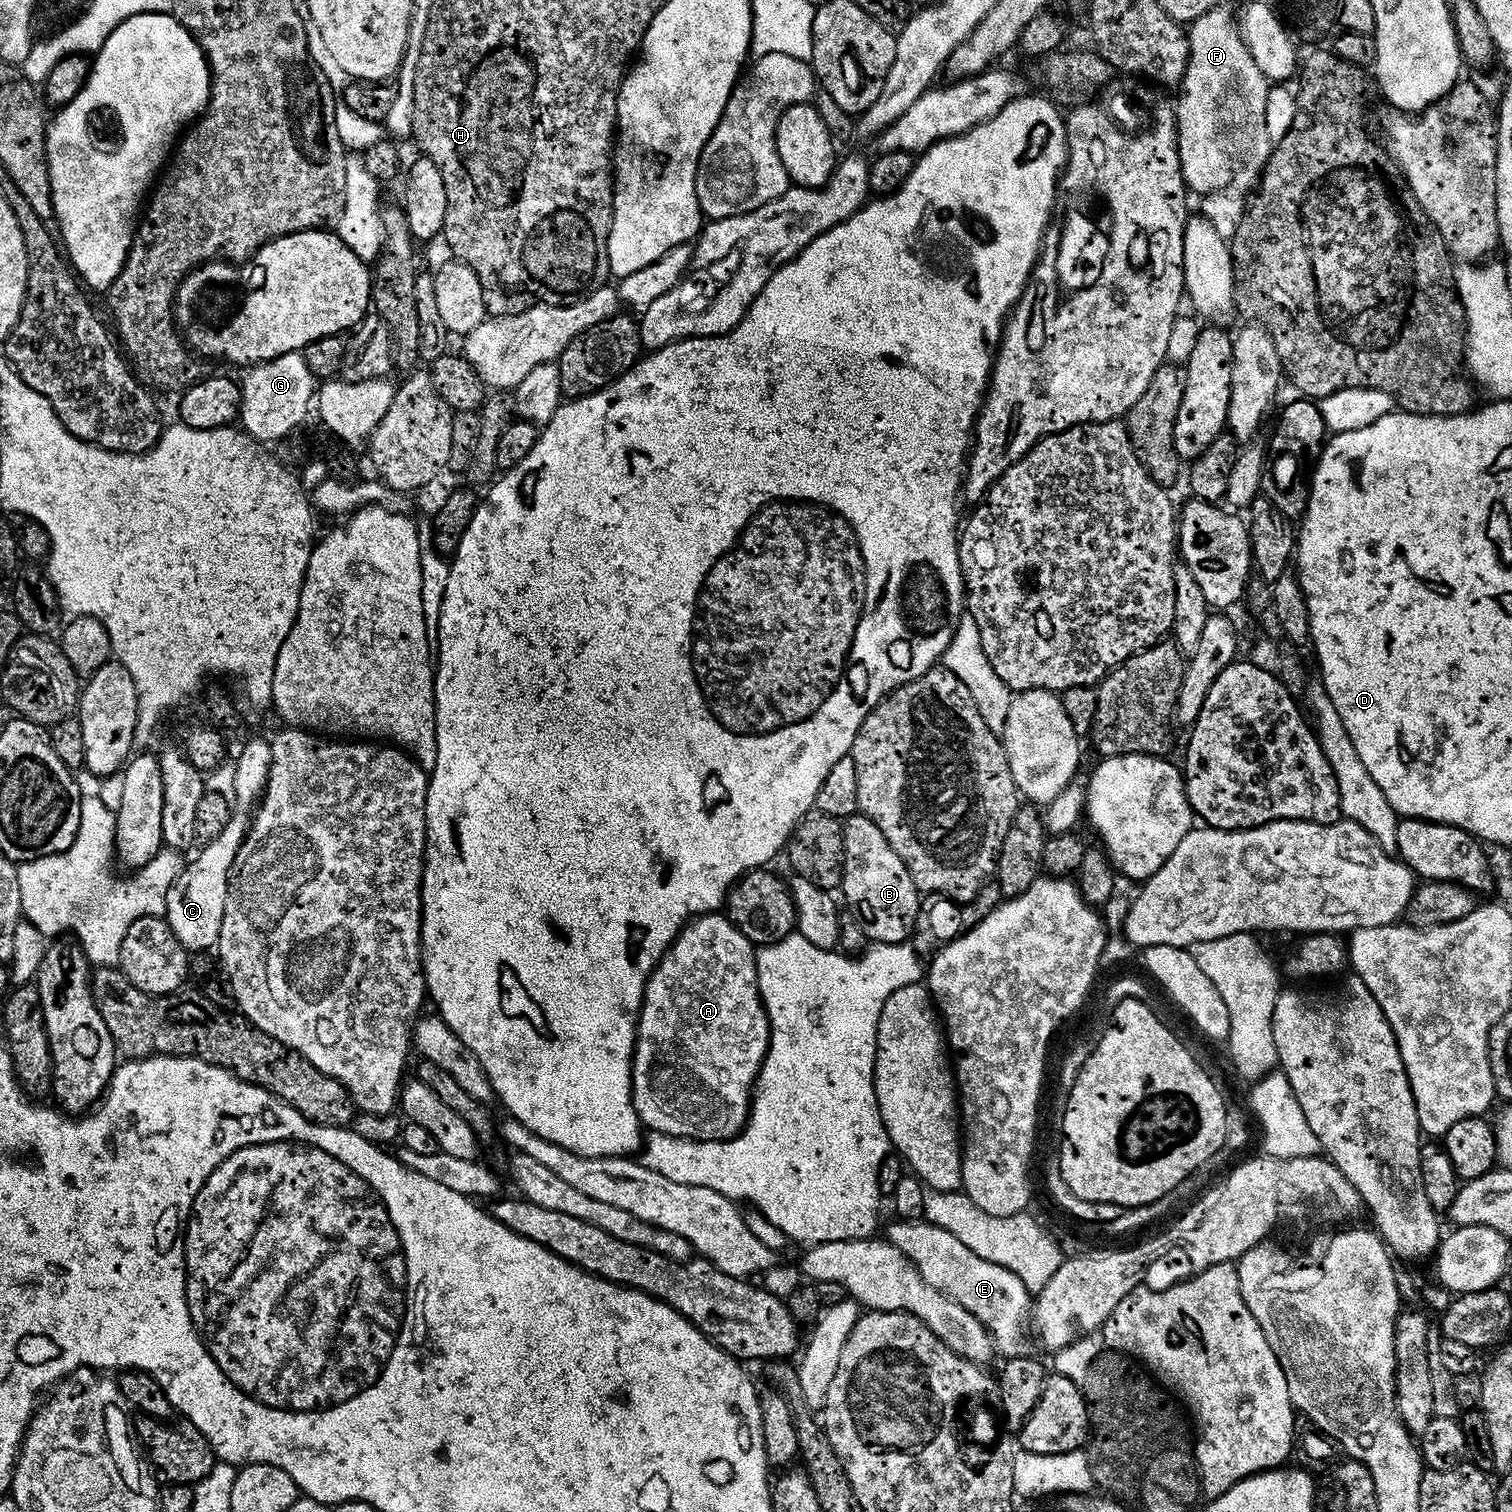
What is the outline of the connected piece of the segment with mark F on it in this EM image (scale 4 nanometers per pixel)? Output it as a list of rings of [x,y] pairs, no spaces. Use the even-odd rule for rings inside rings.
[[[1224,2],[1217,3],[1215,8],[1191,21],[1187,34],[1188,65],[1184,71],[1184,79],[1178,85],[1180,105],[1175,105],[1174,108],[1176,145],[1185,185],[1193,193],[1209,194],[1228,185],[1247,186],[1250,182],[1252,184],[1260,179],[1260,173],[1264,171],[1274,147],[1274,141],[1270,138],[1266,126],[1270,81],[1257,70],[1240,72],[1244,68],[1244,63],[1249,63],[1249,48],[1241,35],[1237,17],[1232,17],[1231,10]]]

